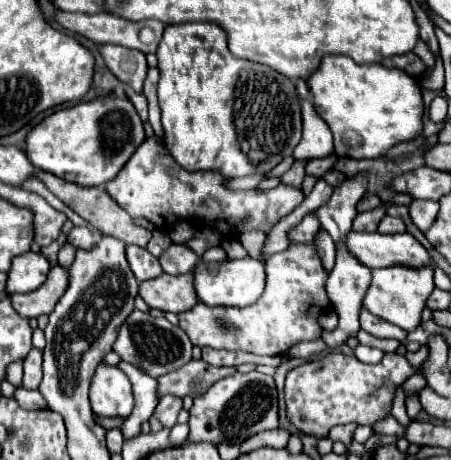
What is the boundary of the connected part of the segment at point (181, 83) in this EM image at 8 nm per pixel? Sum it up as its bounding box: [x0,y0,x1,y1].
[157,22,301,178]

